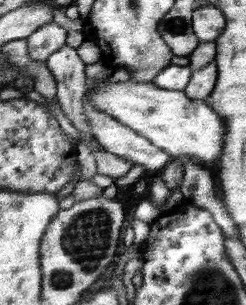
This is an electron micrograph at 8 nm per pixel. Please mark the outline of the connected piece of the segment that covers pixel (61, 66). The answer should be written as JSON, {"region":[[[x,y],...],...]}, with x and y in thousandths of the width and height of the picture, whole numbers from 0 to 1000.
{"region":[[[252,148],[203,177],[187,213],[232,269],[232,321],[256,370],[333,443],[382,452],[358,384],[337,364],[358,259],[346,252],[346,213],[317,187],[313,164],[280,148]]]}

